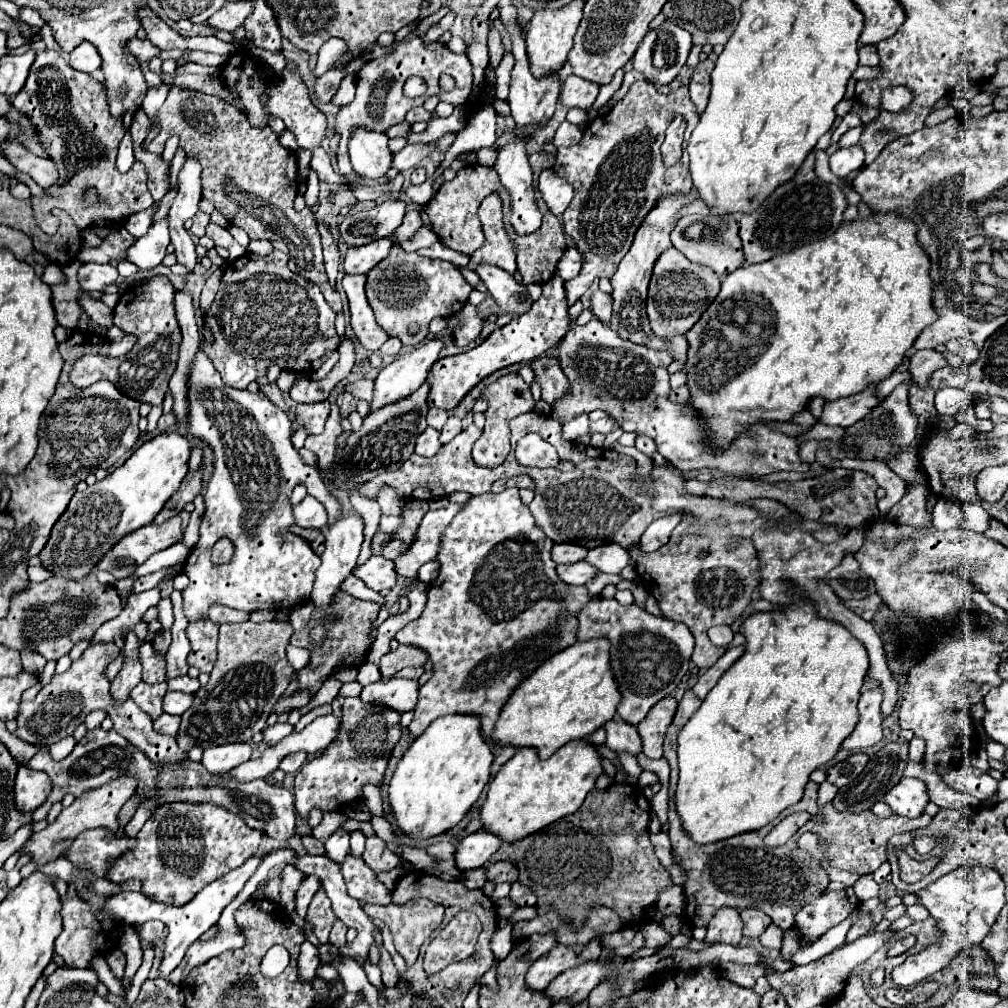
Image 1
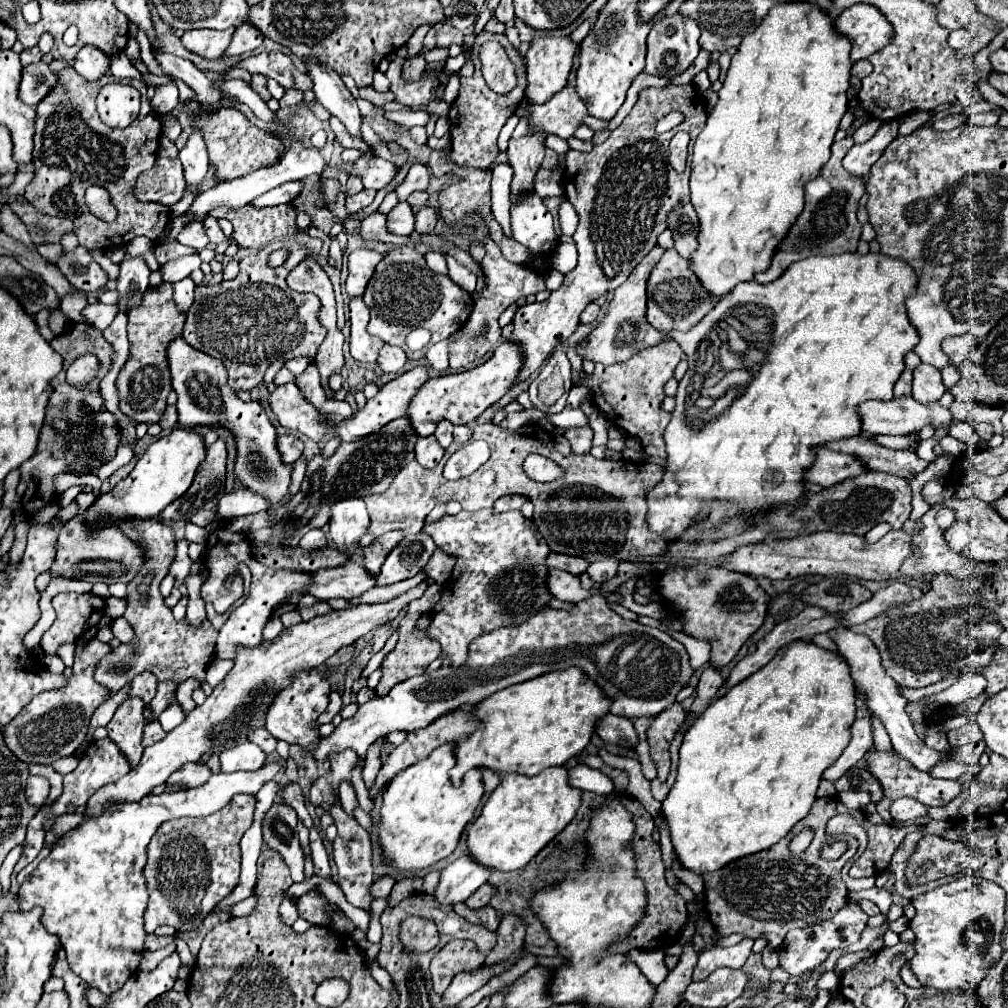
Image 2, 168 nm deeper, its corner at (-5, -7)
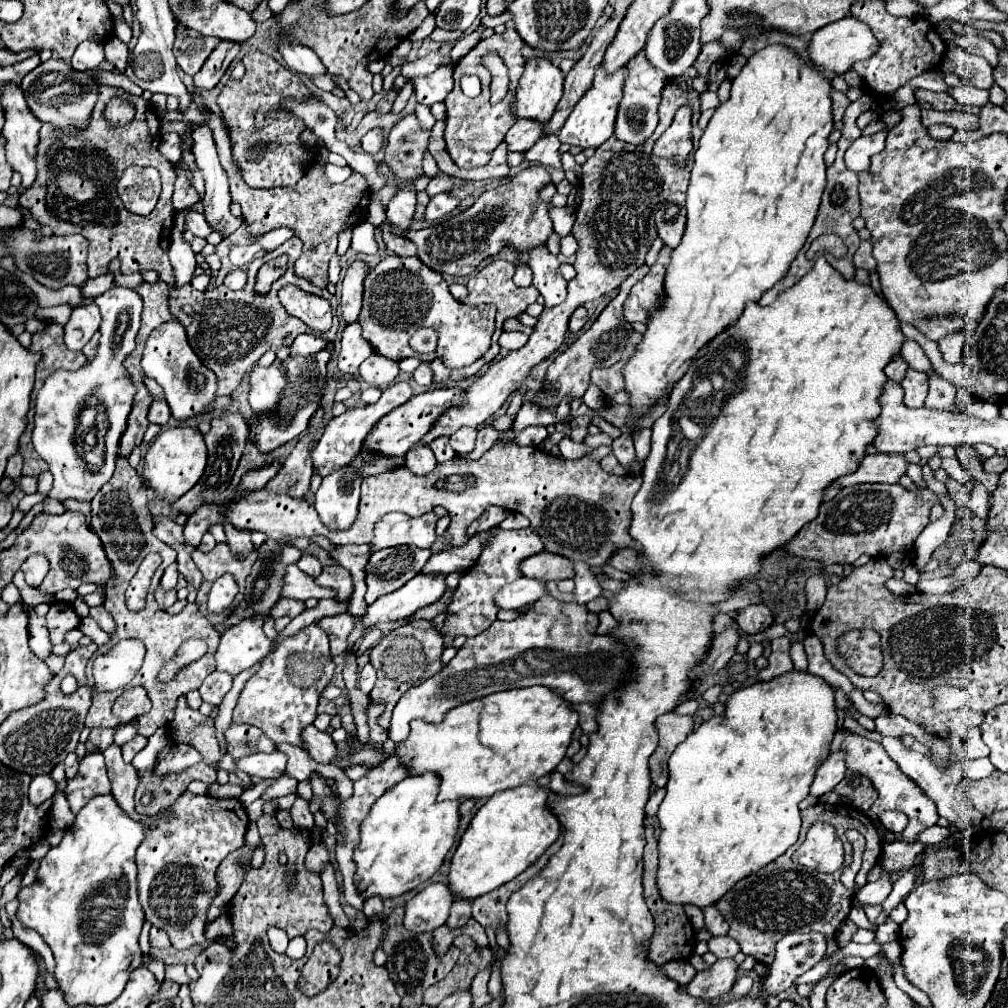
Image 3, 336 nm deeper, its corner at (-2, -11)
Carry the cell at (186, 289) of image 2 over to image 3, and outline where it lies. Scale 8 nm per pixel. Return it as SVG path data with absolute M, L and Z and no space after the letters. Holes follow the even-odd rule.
M173 229L171 231L171 245L169 245L169 261L175 269L177 287L187 285L195 271L195 253L189 247L189 243L183 239L183 231Z

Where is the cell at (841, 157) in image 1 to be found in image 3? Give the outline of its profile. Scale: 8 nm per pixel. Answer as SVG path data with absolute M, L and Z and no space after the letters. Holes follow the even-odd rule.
M879 131L879 133L869 135L869 137L861 135L859 139L855 139L855 141L851 143L851 147L847 149L847 153L845 153L845 163L847 163L847 167L849 167L851 171L855 171L855 173L865 171L865 169L869 167L869 163L871 163L871 155L883 151L885 135L887 135L887 131Z

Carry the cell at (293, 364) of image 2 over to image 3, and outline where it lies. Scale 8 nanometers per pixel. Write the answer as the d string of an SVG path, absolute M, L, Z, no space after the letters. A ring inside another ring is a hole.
M309 333L297 335L297 339L291 345L291 355L313 355L317 351L321 351L323 347L327 347L329 341L323 337L315 337Z

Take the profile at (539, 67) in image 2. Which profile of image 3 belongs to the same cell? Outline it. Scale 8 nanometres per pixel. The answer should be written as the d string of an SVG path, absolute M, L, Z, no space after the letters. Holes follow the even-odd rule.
M529 59L519 79L511 109L517 119L535 119L545 123L551 119L563 95L563 75L547 59Z

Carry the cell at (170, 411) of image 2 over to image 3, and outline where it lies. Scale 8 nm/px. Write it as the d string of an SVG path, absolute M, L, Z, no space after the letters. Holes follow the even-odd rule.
M153 399L151 405L149 405L147 421L149 421L149 423L165 425L169 419L171 419L171 413L169 413L169 405L167 405L167 401L163 401L163 399Z

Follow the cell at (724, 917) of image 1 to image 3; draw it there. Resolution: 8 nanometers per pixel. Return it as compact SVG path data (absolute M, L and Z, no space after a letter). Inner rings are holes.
M717 959L715 965L711 965L711 971L701 971L695 975L695 979L687 985L687 993L691 997L701 997L705 1001L713 1001L713 999L721 999L723 995L727 995L731 991L731 987L735 985L735 977L737 977L737 963L733 959Z

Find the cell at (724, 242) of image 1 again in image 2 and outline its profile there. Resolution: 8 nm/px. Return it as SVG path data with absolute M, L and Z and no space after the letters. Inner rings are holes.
M690 203L678 205L668 215L668 229L674 235L674 247L684 259L692 259L694 251L698 249L698 215Z

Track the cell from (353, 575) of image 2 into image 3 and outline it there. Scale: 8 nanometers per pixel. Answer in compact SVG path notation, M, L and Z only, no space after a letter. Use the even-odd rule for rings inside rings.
M289 565L287 571L283 573L281 597L305 601L305 599L309 599L309 597L325 599L325 597L333 597L333 595L331 595L331 591L327 591L325 587L319 587L319 585L315 583L315 579L311 579L309 575L303 575L303 571L299 571L297 565Z

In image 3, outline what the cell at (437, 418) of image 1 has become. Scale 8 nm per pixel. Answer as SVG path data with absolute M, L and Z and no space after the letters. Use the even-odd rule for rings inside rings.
M439 437L439 439L435 439L429 447L433 449L435 459L437 459L439 463L449 461L449 459L453 459L453 457L455 457L455 451L453 451L453 449L451 449L451 445L449 445L449 437Z

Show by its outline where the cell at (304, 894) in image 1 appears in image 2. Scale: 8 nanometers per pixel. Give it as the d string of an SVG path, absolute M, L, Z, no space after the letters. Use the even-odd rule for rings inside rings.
M315 826L309 830L309 842L315 874L329 879L331 877L329 856L321 840L320 833Z

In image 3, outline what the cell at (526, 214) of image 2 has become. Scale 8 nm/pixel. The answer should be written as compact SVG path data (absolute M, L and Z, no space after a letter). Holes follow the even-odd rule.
M545 245L529 253L529 267L533 271L533 285L545 299L545 307L559 305L567 295L567 281L559 271L559 259Z

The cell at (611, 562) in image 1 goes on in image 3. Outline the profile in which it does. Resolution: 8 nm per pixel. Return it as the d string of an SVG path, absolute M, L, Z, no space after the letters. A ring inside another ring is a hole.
M573 563L575 567L575 591L573 591L573 601L579 605L585 605L589 601L593 601L595 597L599 597L601 593L601 585L599 579L591 573L591 567L587 563Z

